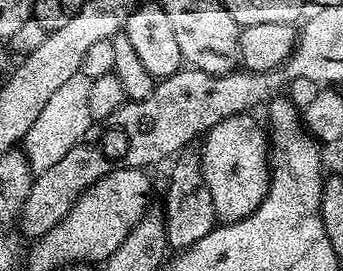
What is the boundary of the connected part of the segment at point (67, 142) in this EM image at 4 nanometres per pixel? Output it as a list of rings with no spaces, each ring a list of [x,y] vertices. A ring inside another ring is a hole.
[[[82,74],[70,77],[70,81],[66,81],[66,85],[62,85],[62,89],[58,89],[58,93],[54,93],[54,97],[50,97],[50,101],[46,101],[42,113],[38,113],[34,125],[30,125],[30,133],[26,133],[22,150],[27,155],[28,164],[32,166],[33,172],[39,173],[50,169],[50,165],[58,165],[58,161],[62,161],[62,157],[66,157],[66,153],[70,153],[70,149],[74,149],[74,145],[78,145],[78,141],[86,133],[86,129],[90,129],[90,125],[94,121],[90,117],[91,84],[92,80]]]

